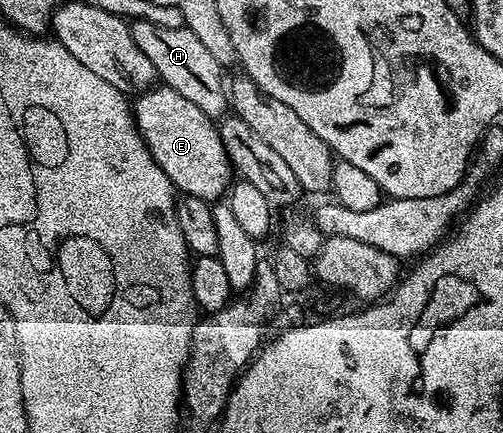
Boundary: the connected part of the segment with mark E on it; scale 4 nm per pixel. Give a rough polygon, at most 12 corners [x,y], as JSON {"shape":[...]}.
{"shape":[[165,85],[134,126],[182,195],[221,200],[232,166],[219,124]]}

